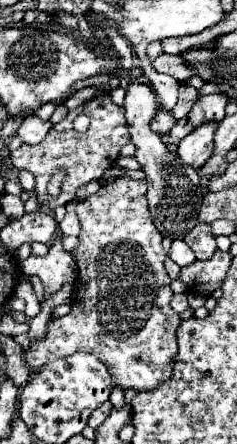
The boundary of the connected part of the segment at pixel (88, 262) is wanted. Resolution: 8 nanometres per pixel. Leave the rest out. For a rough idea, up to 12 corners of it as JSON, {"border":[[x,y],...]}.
{"border":[[147,183],[77,203],[71,311],[31,369],[75,351],[115,385],[171,377],[181,317]]}

